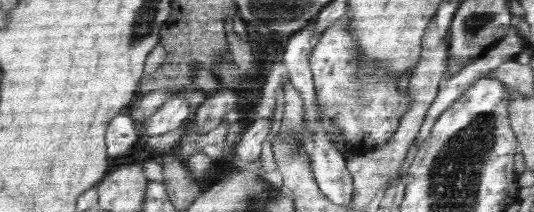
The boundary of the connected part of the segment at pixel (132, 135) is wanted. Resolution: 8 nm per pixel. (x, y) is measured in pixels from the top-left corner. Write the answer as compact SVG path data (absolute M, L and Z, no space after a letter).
M116 115L106 131L106 147L110 157L122 156L127 150L137 142L141 135L141 129L138 128L129 115Z

